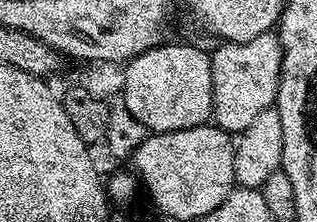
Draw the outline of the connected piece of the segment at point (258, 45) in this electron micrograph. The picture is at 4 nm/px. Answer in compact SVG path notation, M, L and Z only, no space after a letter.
M276 32L255 35L247 43L218 44L217 50L211 53L211 79L213 80L213 116L212 120L230 135L240 135L244 129L251 127L251 119L262 111L274 108L277 99L277 88L281 78L281 43Z

